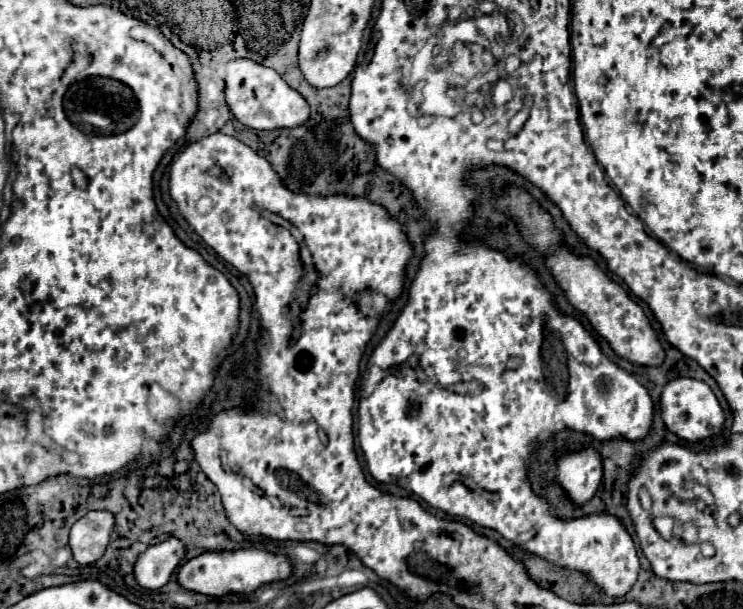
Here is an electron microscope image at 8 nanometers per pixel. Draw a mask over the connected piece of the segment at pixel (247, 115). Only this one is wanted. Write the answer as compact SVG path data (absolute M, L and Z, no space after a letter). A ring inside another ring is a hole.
M232 59L224 71L226 101L236 119L252 129L280 129L296 127L308 121L308 103L302 95L290 89L284 79L270 67L252 59Z

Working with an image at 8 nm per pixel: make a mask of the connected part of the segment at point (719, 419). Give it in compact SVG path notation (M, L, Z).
M688 377L674 379L664 387L660 403L662 403L660 409L662 409L662 419L664 419L666 427L672 433L676 433L680 439L690 441L690 443L704 441L704 439L718 435L726 423L724 409L720 407L716 395L704 381L696 381L696 379L688 379Z

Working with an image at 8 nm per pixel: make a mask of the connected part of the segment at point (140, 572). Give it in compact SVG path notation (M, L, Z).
M170 537L160 545L148 547L134 567L138 583L146 589L160 589L168 583L170 575L176 571L180 561L186 555L186 547L180 539Z

